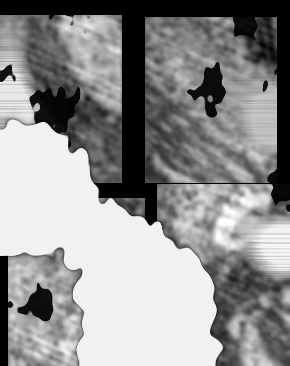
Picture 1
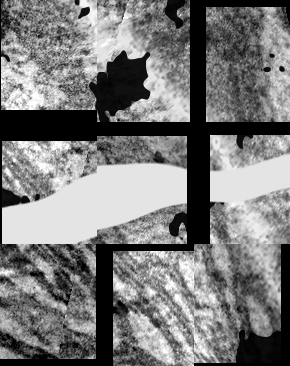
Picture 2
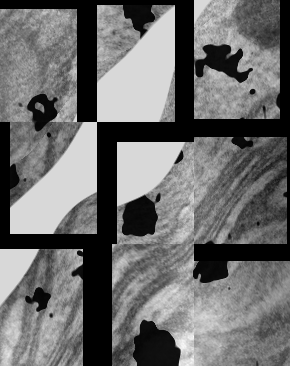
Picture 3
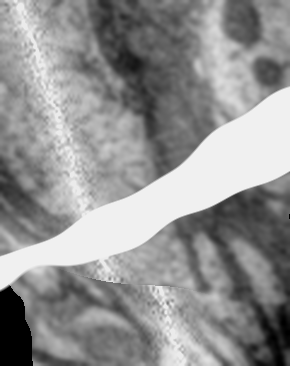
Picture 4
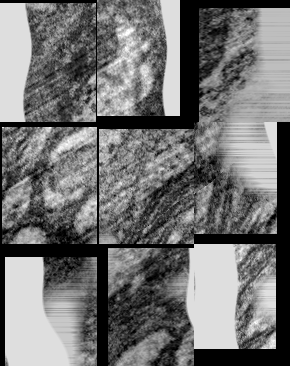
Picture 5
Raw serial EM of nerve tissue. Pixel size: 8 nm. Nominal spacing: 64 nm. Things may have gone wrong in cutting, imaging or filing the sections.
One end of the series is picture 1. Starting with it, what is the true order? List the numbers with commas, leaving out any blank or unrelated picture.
1, 3, 2, 5, 4

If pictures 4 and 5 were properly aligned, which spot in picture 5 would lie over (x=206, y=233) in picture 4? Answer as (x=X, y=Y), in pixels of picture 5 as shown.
(x=186, y=336)

